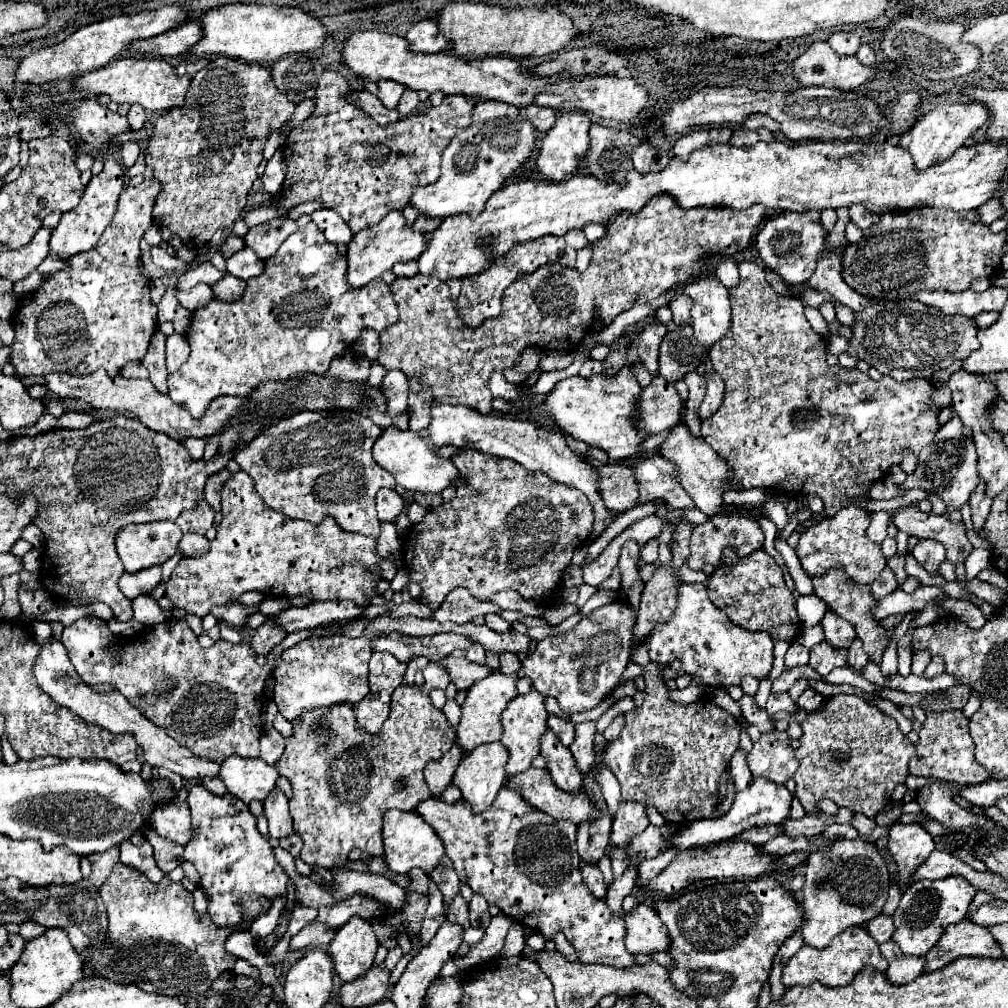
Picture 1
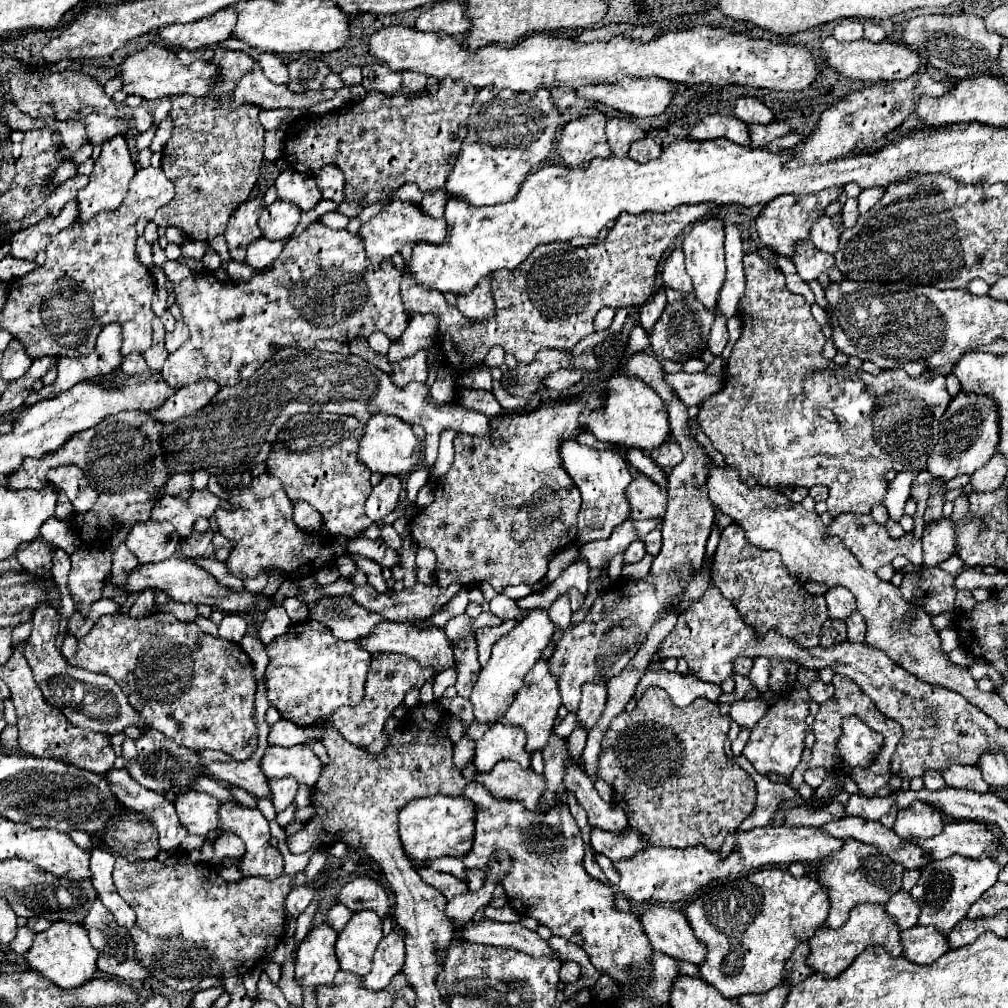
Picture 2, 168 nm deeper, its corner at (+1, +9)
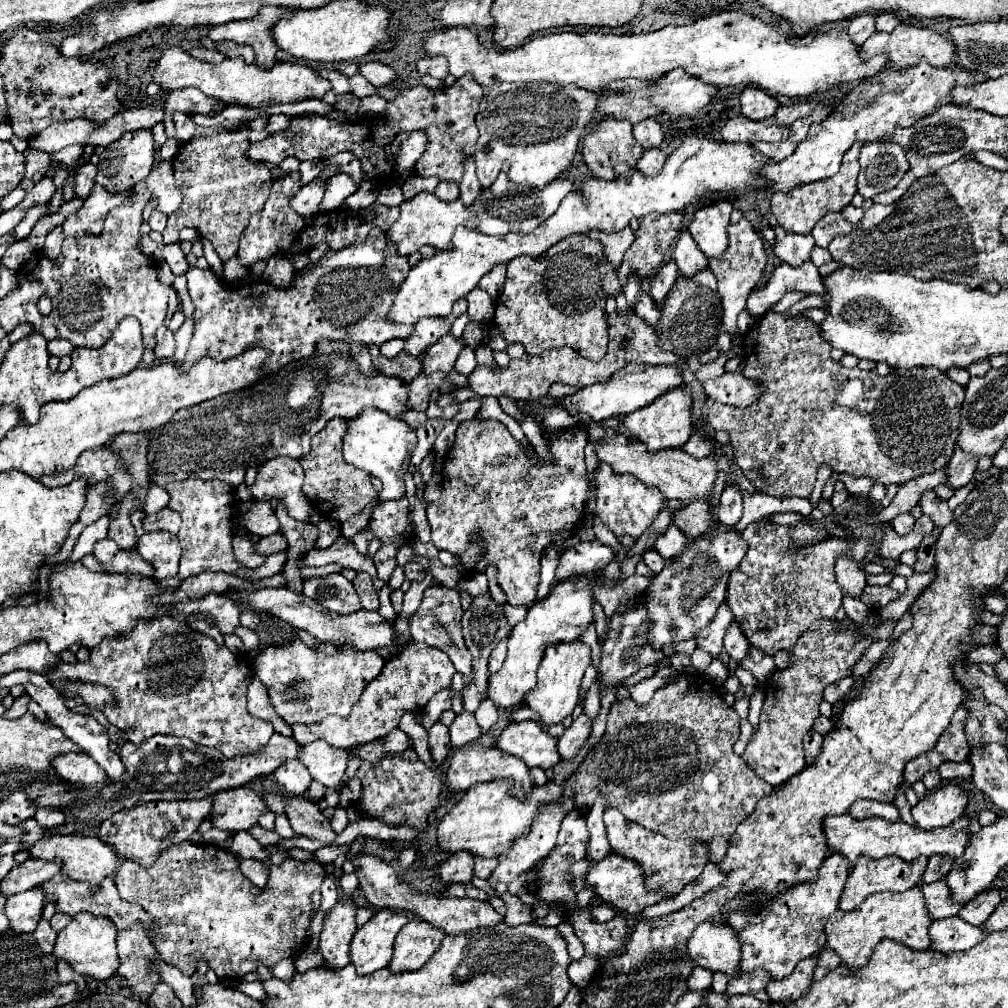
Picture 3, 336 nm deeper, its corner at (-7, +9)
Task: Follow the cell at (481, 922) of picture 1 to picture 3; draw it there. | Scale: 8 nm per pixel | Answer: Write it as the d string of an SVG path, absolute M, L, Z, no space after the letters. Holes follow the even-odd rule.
M474 858L474 862L476 862L474 874L476 874L478 878L482 878L482 880L488 880L488 876L490 876L492 870L494 870L494 864L498 864L496 858L486 858L486 860L482 860L482 858Z

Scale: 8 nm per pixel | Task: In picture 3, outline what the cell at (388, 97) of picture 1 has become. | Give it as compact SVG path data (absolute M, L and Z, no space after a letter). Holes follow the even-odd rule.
M366 62L366 64L360 64L360 74L370 82L374 84L376 88L382 88L382 86L390 86L396 82L396 72L382 64L382 62Z

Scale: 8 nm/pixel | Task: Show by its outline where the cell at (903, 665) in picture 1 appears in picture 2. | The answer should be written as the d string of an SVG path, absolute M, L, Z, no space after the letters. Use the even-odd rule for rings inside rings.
M840 514L832 522L832 526L828 526L826 530L828 530L828 534L838 536L844 542L844 546L858 558L858 562L868 570L878 570L880 566L890 564L892 558L896 558L898 554L904 554L916 566L923 564L922 542L916 540L912 532L906 532L900 540L894 540L882 524L874 522L874 518L870 514Z

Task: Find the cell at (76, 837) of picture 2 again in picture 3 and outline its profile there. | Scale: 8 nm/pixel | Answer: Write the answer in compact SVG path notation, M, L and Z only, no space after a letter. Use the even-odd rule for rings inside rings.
M40 808L35 813L34 819L42 826L55 828L66 819L66 815L61 810L54 810L53 808Z

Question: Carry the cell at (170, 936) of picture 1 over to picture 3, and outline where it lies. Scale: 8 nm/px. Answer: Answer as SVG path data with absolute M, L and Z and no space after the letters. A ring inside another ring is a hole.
M188 841L170 846L162 851L156 864L142 868L132 860L124 860L116 870L116 888L126 902L134 902L144 908L152 918L152 946L160 958L182 970L186 976L196 972L200 960L208 962L208 968L214 970L220 978L242 980L246 974L256 972L258 966L276 966L284 958L292 958L304 948L304 938L308 940L310 926L310 896L324 882L326 872L322 864L300 862L286 858L278 866L270 866L270 878L264 888L254 886L238 868L238 858L212 844L194 846Z

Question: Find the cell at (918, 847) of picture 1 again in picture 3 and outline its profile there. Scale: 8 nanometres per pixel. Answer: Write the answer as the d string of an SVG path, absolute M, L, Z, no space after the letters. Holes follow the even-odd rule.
M956 784L940 786L938 790L928 792L912 808L914 824L922 830L936 828L936 826L950 826L956 818L962 816L966 802L968 802L968 796L960 786Z

